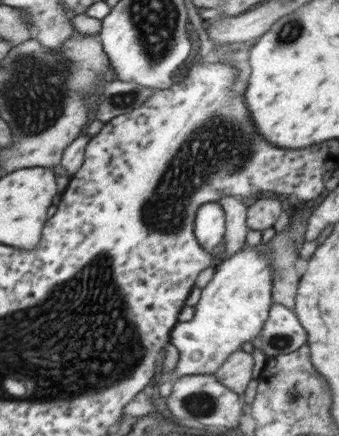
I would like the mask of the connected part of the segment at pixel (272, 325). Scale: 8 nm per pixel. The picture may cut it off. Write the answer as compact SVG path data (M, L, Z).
M273 303L261 331L262 353L266 358L285 355L307 343L307 333L294 310Z

